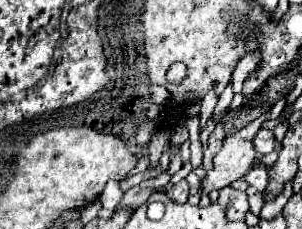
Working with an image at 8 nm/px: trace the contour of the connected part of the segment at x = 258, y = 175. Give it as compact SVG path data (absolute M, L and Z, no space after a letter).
M255 166L253 170L249 170L247 174L245 174L245 180L251 184L251 186L255 186L259 192L265 192L267 190L267 186L269 186L269 174L267 174L267 168L265 166Z

